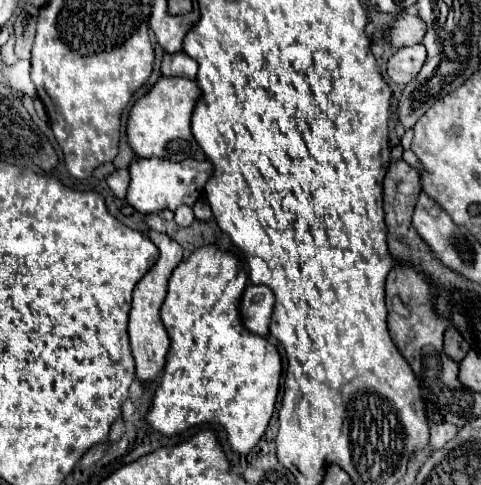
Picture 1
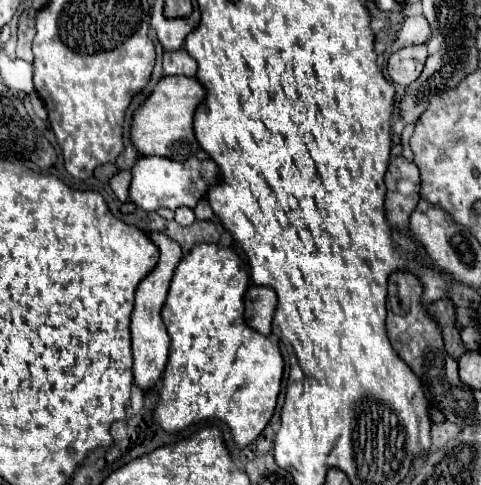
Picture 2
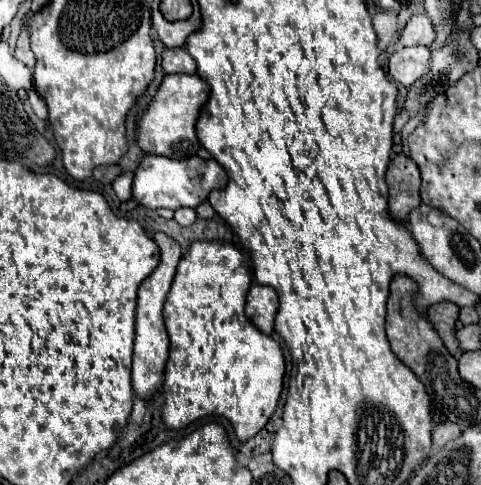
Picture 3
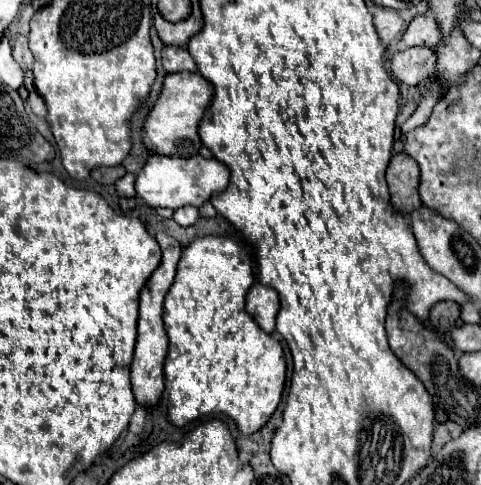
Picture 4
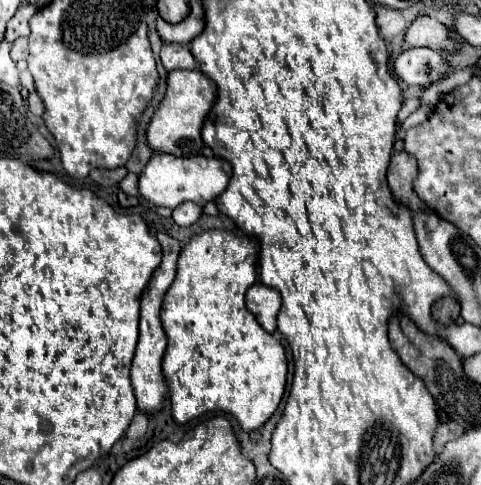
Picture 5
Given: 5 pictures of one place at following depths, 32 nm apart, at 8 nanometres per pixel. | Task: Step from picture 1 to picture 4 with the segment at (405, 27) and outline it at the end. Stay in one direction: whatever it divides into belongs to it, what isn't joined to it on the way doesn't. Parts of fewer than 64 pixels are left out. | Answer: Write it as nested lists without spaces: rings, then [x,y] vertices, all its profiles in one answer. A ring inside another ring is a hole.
[[[424,14],[424,16],[416,16],[408,30],[402,36],[402,46],[428,46],[434,48],[434,44],[442,42],[442,28],[438,26],[438,22]]]

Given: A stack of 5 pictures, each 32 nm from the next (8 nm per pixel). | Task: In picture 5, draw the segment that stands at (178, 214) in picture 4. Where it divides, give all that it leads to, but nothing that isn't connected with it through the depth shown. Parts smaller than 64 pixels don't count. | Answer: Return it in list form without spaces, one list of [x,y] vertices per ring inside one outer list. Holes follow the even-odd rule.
[[[180,204],[180,208],[172,210],[172,218],[178,226],[192,226],[202,216],[202,208],[198,204]]]

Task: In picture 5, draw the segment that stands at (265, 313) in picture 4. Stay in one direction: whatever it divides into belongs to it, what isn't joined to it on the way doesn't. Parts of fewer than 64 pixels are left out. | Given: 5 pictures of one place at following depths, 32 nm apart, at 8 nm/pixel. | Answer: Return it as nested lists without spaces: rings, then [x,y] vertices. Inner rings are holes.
[[[256,282],[248,292],[246,292],[246,306],[248,310],[256,316],[260,326],[266,332],[276,330],[276,316],[282,306],[280,292],[276,292],[270,286],[264,286],[262,282]]]

